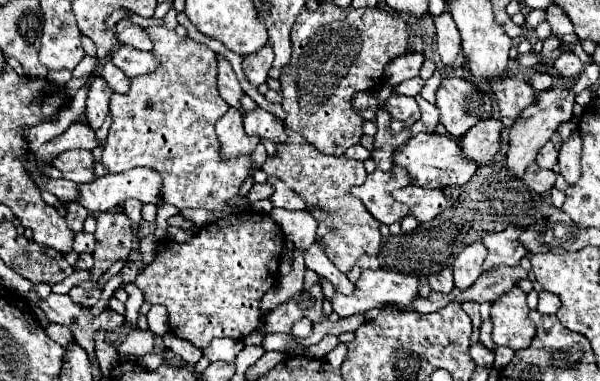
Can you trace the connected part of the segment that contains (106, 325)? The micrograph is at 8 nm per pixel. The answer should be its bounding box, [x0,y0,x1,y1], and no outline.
[27,290,125,356]

